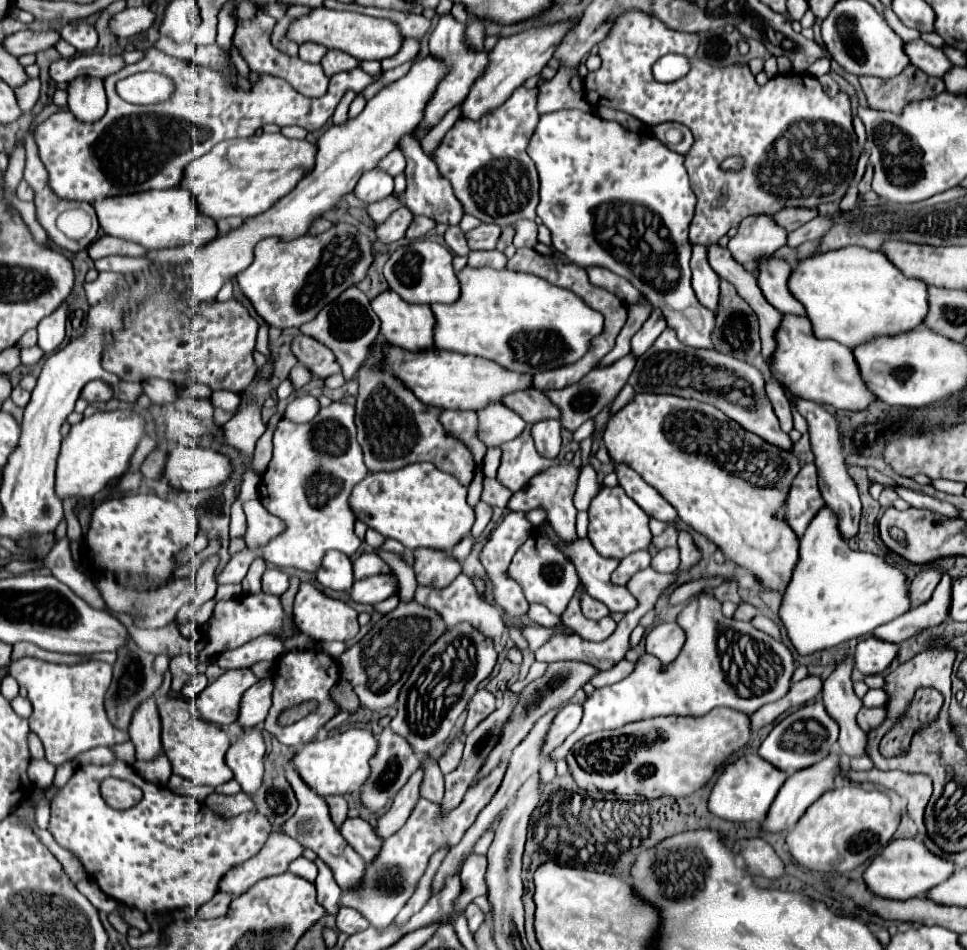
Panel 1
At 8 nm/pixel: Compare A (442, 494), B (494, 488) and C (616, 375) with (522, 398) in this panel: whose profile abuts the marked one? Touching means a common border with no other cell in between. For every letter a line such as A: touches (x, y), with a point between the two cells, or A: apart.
A: apart
B: apart
C: touches (556, 405)

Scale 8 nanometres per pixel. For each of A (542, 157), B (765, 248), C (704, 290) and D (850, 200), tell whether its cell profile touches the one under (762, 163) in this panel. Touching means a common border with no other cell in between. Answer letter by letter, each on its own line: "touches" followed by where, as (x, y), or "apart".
A: touches (694, 197)
B: touches (754, 215)
C: touches (700, 245)
D: touches (845, 193)

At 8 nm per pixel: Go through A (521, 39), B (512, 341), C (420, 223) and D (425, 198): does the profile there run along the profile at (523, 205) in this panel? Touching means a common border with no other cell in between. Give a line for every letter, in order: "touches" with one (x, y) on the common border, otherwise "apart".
A: touches (492, 110)
B: apart
C: apart
D: touches (450, 185)

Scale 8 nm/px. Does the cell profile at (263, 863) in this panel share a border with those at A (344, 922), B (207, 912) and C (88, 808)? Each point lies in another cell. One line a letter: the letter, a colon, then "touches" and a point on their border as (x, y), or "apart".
A: apart
B: touches (225, 893)
C: touches (243, 862)

